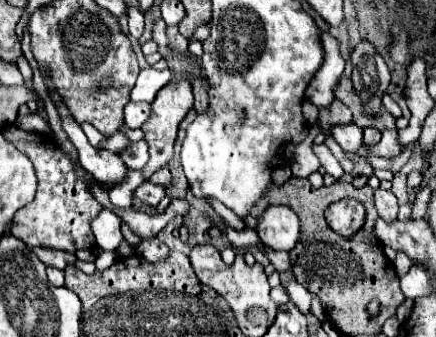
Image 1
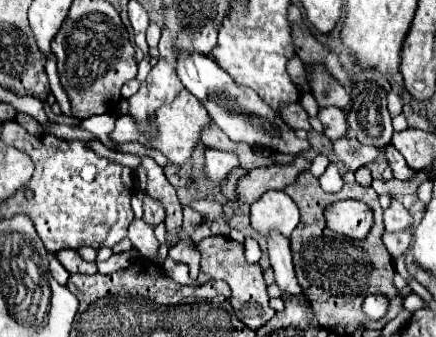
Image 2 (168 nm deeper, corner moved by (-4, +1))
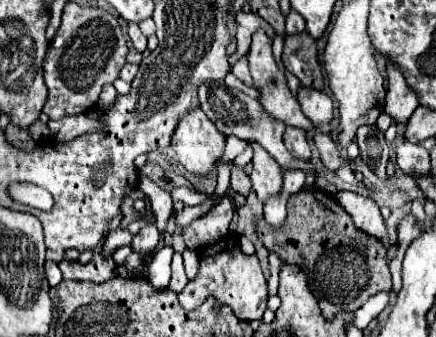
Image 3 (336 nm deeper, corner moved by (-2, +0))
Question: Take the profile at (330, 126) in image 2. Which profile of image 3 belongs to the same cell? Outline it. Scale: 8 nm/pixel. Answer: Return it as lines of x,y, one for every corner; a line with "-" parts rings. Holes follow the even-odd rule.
299,87
297,101
301,105
301,111
315,123
329,123
333,119
333,101
325,91
313,89
313,87

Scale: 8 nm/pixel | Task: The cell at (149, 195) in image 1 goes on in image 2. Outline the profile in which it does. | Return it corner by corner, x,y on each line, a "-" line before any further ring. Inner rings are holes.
145,192
145,200
143,200
143,220
149,222
149,224
159,224
165,220
165,208
161,206
161,202
155,202
155,198
151,198
147,192

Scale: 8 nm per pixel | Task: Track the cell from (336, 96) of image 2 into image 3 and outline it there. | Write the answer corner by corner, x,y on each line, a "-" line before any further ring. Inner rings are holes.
309,33
285,35
281,61
285,69
301,81
301,85
323,89
323,71
317,61
315,39

